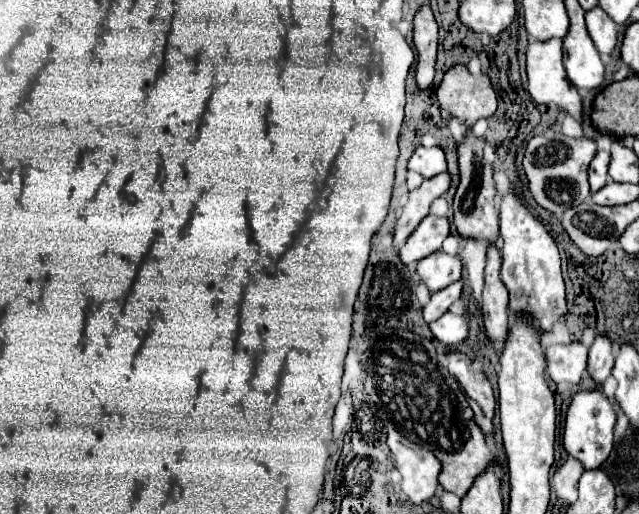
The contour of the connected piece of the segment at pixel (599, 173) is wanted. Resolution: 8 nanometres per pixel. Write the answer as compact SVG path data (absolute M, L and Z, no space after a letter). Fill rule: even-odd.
M598 150L598 154L594 156L588 176L590 176L590 190L598 192L602 186L608 184L608 162L610 162L610 152L606 150Z

